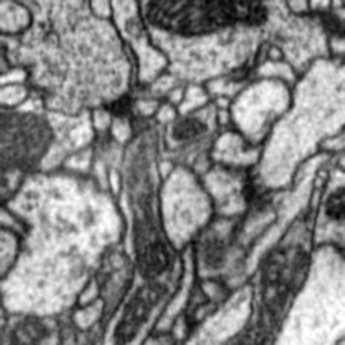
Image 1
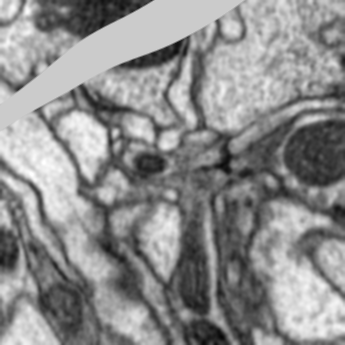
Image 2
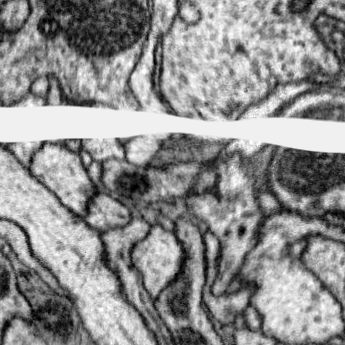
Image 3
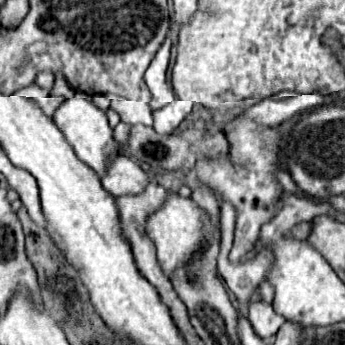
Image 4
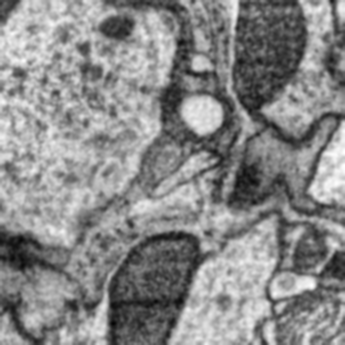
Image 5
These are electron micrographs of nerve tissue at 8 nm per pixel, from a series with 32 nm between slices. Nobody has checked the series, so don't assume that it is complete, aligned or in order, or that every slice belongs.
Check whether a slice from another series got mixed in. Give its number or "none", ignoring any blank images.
5

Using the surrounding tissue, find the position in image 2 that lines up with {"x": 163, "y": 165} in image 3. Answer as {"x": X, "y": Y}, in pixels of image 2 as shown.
{"x": 183, "y": 152}

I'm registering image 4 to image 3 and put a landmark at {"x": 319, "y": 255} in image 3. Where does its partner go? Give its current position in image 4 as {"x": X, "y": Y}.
{"x": 327, "y": 238}

